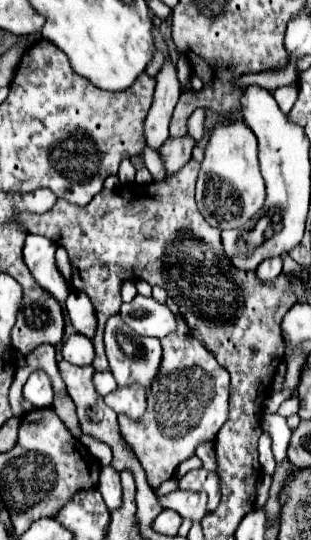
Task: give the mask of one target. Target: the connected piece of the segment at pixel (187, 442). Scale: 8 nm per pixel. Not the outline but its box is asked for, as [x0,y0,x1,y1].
[118,313,228,487]

